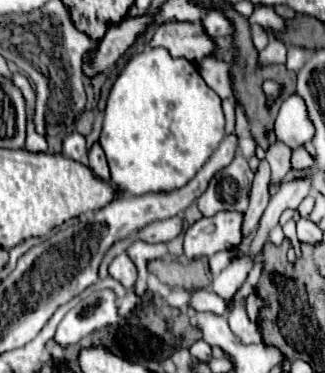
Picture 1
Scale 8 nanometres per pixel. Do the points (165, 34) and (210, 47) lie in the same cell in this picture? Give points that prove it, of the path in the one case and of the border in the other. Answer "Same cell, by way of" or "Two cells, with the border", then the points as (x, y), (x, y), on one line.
Same cell, by way of (187, 43)

